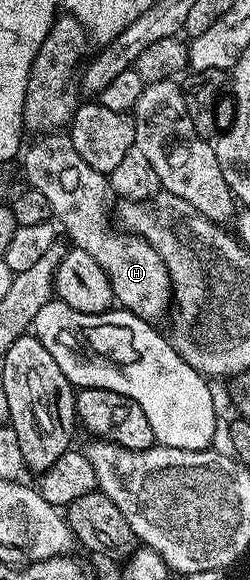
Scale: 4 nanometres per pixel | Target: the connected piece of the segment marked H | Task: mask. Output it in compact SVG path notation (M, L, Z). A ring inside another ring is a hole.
M53 132L35 139L32 147L25 149L24 178L29 187L42 196L52 209L52 218L68 233L67 241L75 249L84 250L108 273L115 301L123 309L155 323L169 313L172 305L170 272L158 252L141 235L125 232L115 225L108 226L108 198L110 182L98 173L78 152L72 143L71 133ZM64 225L64 226L63 226ZM116 229L116 230L115 230Z

